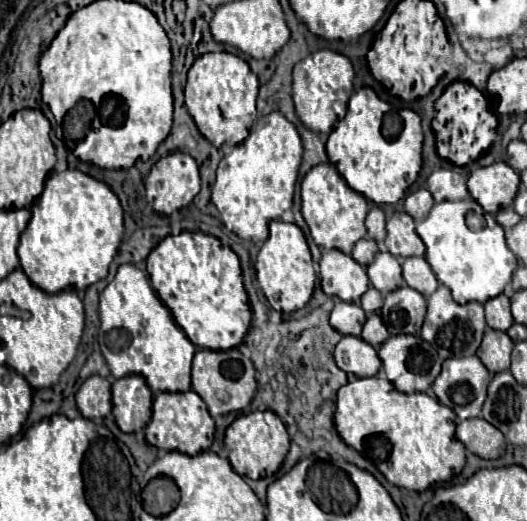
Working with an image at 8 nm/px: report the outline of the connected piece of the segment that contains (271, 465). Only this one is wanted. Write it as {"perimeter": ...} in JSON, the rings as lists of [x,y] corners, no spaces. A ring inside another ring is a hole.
{"perimeter":[[[272,410],[248,412],[248,414],[236,418],[228,426],[228,430],[225,430],[224,446],[230,452],[228,458],[230,458],[232,468],[240,476],[258,480],[258,478],[272,476],[280,468],[280,464],[284,462],[284,458],[290,450],[290,436],[288,436],[288,430],[286,430],[284,422]]]}

